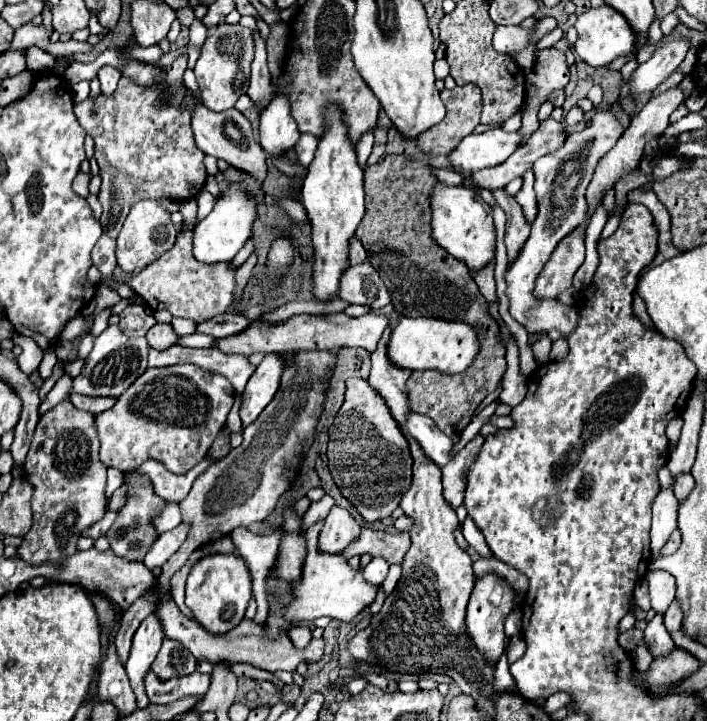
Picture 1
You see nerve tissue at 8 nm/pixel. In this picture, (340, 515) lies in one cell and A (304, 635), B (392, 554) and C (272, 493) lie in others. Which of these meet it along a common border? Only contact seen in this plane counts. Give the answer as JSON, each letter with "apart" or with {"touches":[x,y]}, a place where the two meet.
{"A":"apart","B":{"touches":[351,542]},"C":"apart"}

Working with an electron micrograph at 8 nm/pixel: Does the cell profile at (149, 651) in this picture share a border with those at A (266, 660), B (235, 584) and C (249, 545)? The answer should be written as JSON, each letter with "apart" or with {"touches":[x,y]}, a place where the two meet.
{"A":{"touches":[160,622]},"B":"apart","C":"apart"}

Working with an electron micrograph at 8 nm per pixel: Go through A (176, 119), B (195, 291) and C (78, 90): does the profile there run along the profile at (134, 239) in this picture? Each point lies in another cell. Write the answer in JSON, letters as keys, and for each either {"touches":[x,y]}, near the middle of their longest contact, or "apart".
{"A":{"touches":[130,209]},"B":{"touches":[159,256]},"C":"apart"}

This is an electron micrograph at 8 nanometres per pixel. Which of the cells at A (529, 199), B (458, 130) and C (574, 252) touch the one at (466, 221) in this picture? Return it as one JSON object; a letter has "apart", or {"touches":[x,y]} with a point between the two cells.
{"A":"apart","B":"apart","C":"apart"}

